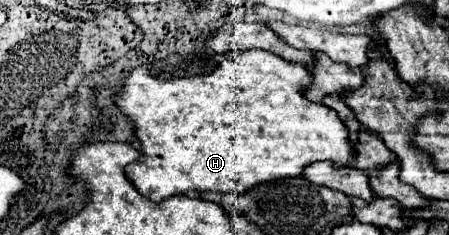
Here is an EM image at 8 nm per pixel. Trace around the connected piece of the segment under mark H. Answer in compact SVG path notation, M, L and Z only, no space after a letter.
M204 50L202 54L188 54L188 56L180 56L180 54L170 54L162 60L156 60L152 64L144 64L138 68L128 70L126 78L120 82L120 90L114 94L114 104L120 108L122 114L126 114L128 122L134 124L134 132L136 138L142 144L142 154L136 162L126 166L126 176L128 180L134 184L134 188L150 198L150 200L164 200L168 196L174 194L192 194L192 192L204 192L204 190L216 190L216 192L244 192L260 182L268 182L268 180L276 180L276 178L292 178L292 176L300 176L304 166L318 162L318 160L332 160L336 166L348 166L352 160L352 144L348 140L348 130L346 126L340 122L338 114L320 104L320 102L310 102L304 98L302 88L310 82L310 74L308 68L304 64L294 64L294 62L286 62L284 58L266 52L266 50L244 50L244 52L226 52L226 54L216 54L212 50Z

